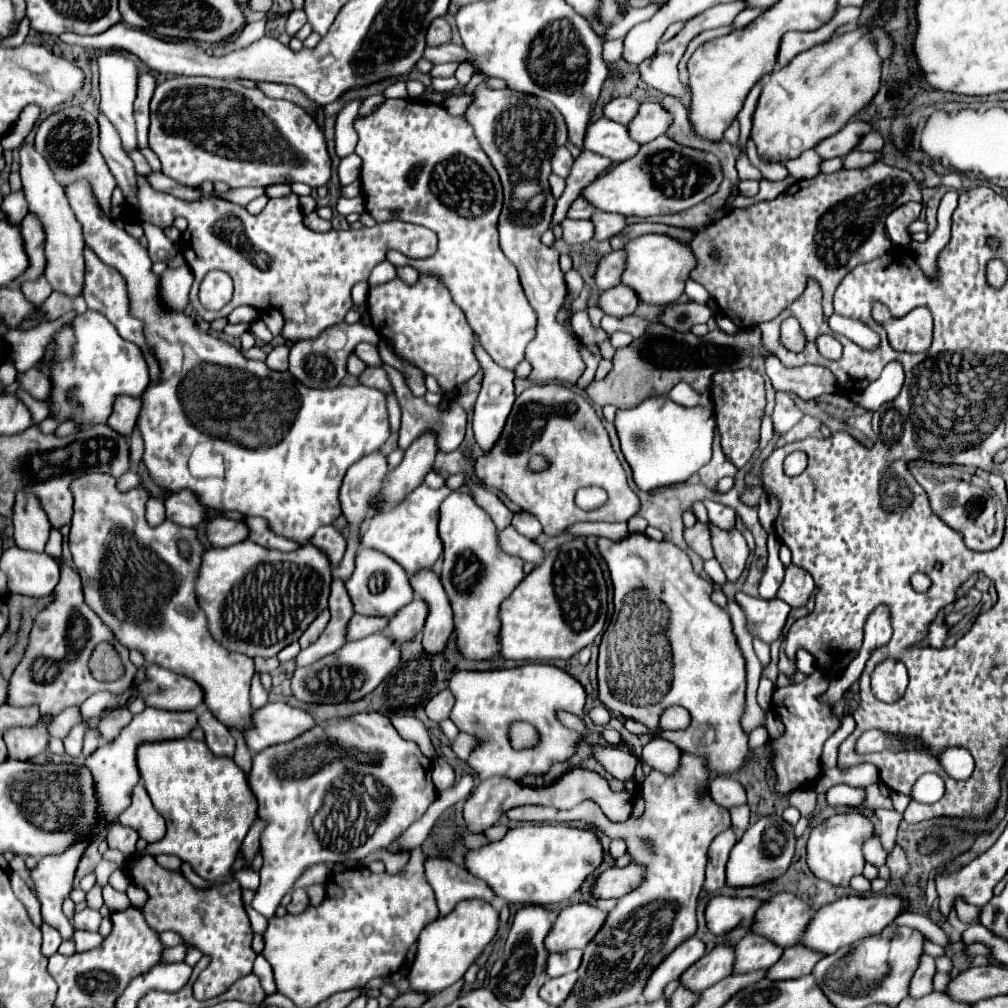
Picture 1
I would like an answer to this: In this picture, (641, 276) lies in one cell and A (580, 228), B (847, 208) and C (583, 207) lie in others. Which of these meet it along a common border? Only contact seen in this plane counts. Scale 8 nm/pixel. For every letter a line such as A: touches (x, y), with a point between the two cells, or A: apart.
A: apart
B: touches (697, 259)
C: apart

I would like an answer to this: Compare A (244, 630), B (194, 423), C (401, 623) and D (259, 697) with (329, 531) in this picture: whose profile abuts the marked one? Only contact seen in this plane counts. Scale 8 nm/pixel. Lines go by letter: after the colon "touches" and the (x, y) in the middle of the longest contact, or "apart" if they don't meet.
A: touches (323, 551)
B: touches (316, 530)
C: apart
D: apart

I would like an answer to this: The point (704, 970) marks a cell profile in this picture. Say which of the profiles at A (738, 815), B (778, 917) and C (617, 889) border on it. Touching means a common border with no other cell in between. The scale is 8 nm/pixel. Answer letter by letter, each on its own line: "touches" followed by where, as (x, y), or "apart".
A: apart
B: apart
C: apart

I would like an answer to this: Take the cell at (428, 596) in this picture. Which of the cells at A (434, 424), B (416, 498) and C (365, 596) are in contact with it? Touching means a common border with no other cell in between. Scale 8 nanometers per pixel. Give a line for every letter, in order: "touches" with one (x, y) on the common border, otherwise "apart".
A: apart
B: touches (420, 569)
C: touches (410, 585)

